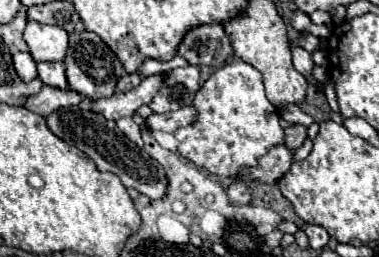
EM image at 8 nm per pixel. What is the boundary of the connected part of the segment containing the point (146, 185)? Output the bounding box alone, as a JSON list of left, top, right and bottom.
[47,108,165,198]

